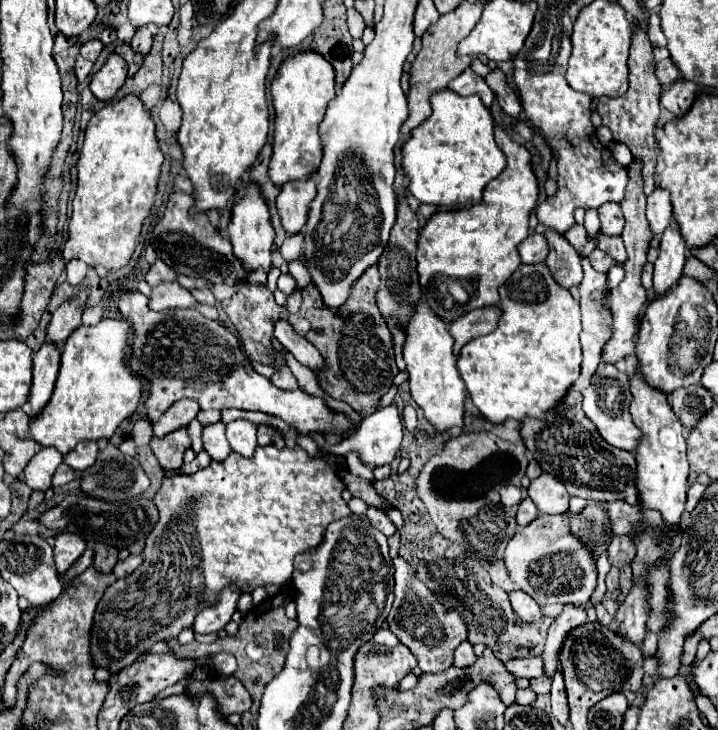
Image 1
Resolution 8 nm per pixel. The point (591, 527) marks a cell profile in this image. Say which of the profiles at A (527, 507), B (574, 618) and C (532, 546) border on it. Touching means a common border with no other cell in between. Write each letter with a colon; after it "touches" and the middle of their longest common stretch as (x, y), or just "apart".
A: apart
B: apart
C: touches (577, 539)

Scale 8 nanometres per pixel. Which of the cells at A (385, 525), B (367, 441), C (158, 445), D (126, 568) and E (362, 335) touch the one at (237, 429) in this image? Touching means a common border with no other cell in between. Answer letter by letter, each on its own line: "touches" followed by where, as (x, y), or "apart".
A: apart
B: apart
C: apart
D: apart
E: apart

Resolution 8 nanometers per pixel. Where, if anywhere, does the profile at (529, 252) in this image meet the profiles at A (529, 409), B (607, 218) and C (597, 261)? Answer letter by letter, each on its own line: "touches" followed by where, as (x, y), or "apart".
A: touches (533, 263)
B: apart
C: apart

